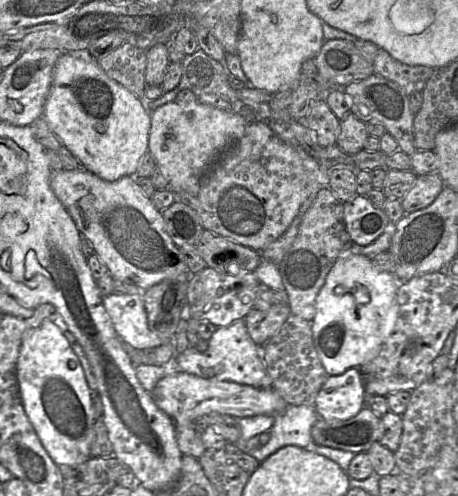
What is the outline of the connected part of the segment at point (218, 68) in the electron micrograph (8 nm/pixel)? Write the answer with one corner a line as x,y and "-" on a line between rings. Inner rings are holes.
198,49
186,55
182,61
182,75
179,84
171,91
164,92
161,97
153,101
155,107
175,101
179,91
187,89
197,97
202,94
214,94
222,99
234,103
241,101
228,81
231,73
225,65

